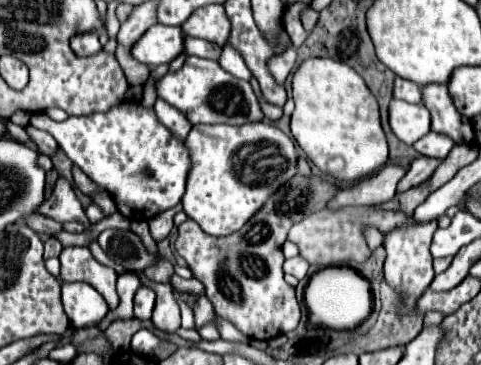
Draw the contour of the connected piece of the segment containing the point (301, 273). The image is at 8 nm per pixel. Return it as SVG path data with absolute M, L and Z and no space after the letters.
M293 257L293 259L285 259L283 263L283 271L295 275L297 279L303 279L309 271L309 263L303 257Z

